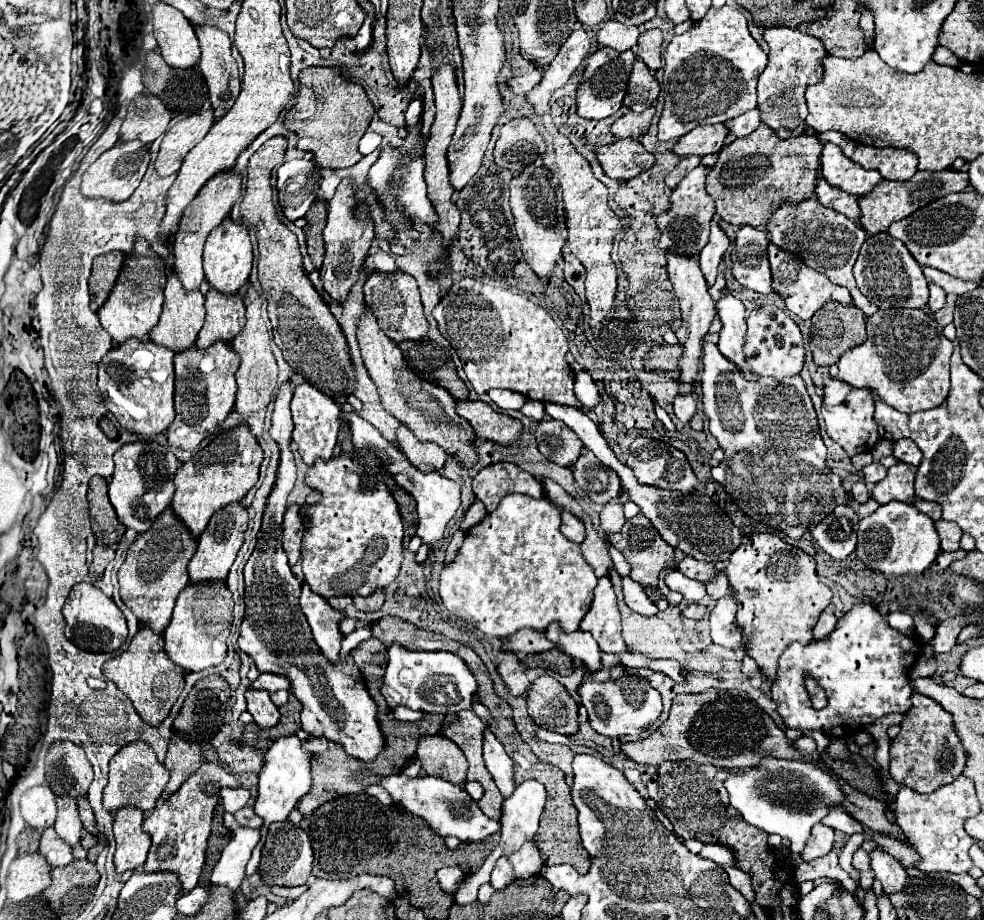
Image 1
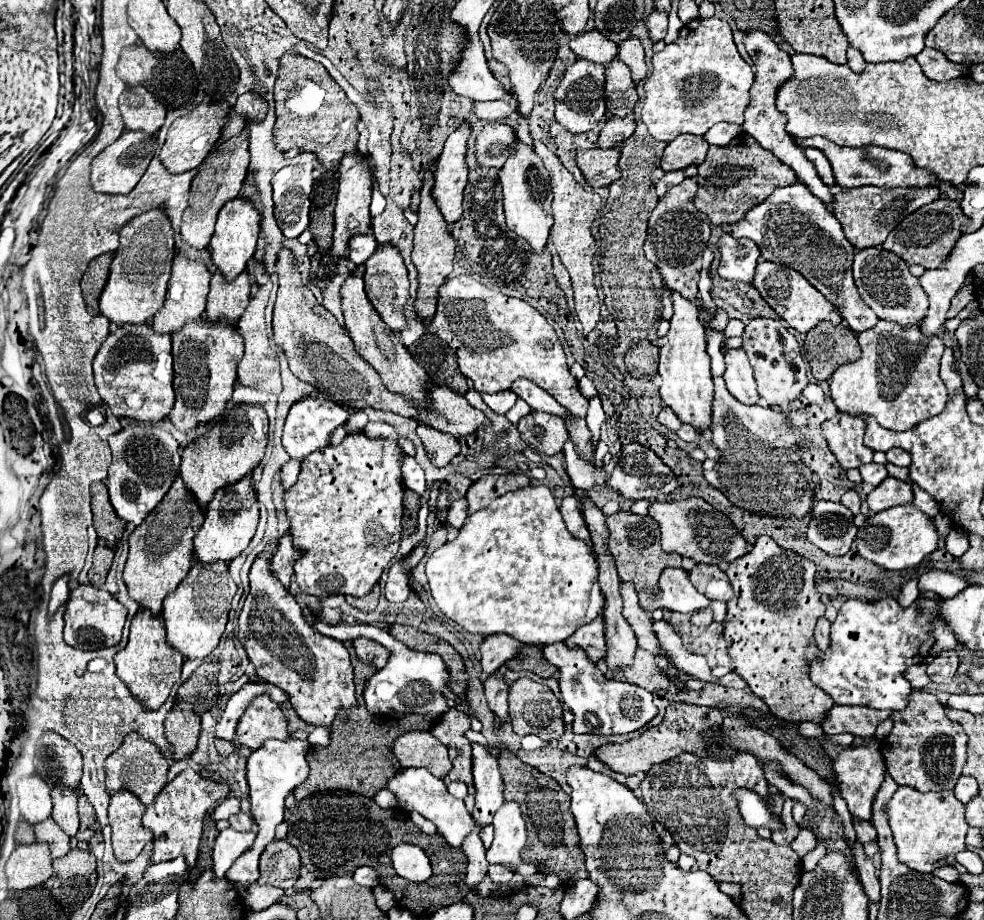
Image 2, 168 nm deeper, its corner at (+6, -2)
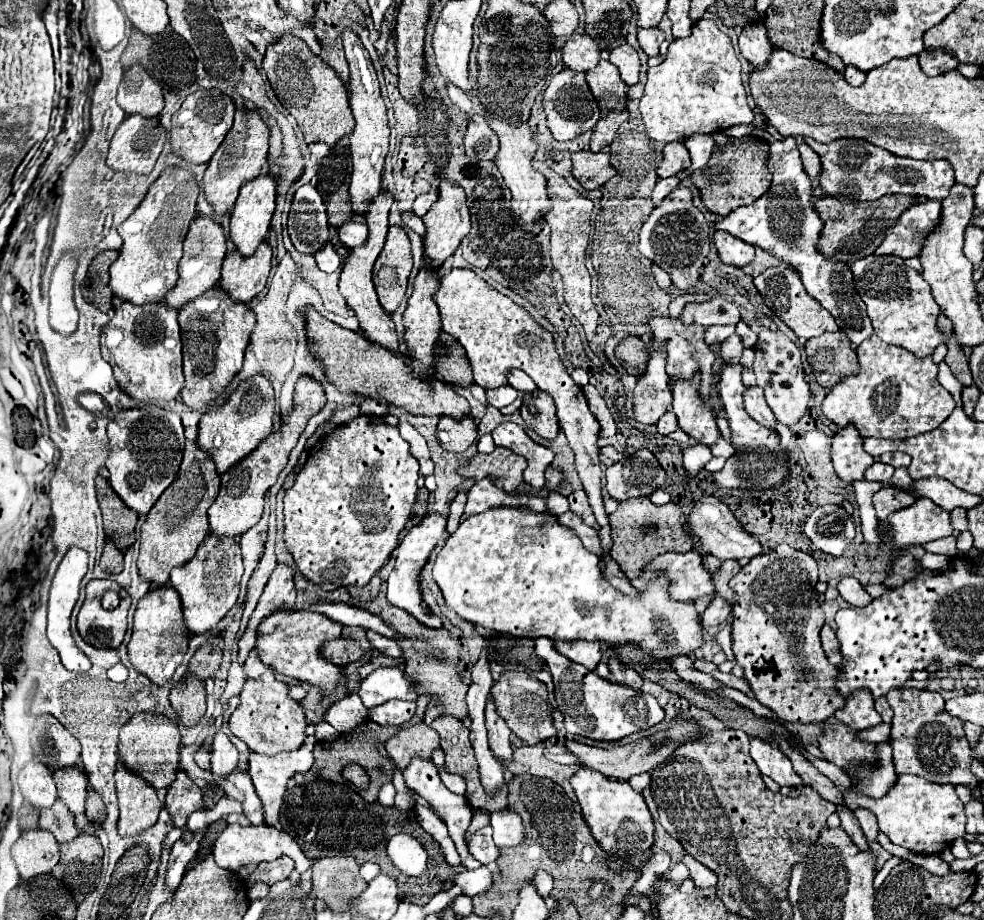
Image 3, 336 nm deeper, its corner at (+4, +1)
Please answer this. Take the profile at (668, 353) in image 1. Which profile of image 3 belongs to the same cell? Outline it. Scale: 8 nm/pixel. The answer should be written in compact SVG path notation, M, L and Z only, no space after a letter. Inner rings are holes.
M631 336L627 340L623 340L617 348L615 348L615 356L617 360L621 362L621 366L633 374L633 376L643 376L645 374L645 368L647 368L647 360L649 360L649 350L647 350L647 344L637 338L637 336Z

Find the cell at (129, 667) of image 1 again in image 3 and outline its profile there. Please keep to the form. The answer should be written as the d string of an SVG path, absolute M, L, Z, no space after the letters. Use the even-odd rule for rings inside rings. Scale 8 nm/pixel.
M165 584L163 588L149 590L137 604L133 636L129 642L129 660L131 664L143 672L151 682L163 686L171 680L175 668L181 664L183 654L187 652L189 632L187 624L183 624L183 608L179 604L179 594L175 588Z

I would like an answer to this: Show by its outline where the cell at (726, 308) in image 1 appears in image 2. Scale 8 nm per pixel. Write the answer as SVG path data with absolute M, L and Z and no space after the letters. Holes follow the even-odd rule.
M743 347L725 351L725 375L723 377L725 377L729 393L735 399L747 405L759 403L759 393L757 393L757 385L753 379L753 371L751 371L751 365Z

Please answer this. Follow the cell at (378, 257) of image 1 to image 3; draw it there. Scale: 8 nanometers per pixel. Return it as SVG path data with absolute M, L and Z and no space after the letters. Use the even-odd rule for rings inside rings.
M347 220L347 224L339 226L339 240L347 248L355 248L355 246L365 244L365 240L367 240L367 224L359 222L359 220Z

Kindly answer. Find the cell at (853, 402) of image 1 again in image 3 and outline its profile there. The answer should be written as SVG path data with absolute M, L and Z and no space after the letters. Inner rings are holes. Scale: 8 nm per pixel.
M841 428L833 436L831 460L835 466L835 474L853 484L855 480L863 480L863 472L873 464L873 458L863 450L863 438L855 428Z

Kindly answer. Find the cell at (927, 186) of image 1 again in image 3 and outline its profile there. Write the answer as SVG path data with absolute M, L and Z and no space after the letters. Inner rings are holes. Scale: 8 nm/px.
M893 194L893 196L883 196L875 202L843 202L833 196L823 196L821 200L815 202L815 212L823 220L823 230L819 238L819 252L827 258L835 258L835 262L843 264L853 264L859 258L865 258L877 250L877 246L885 238L885 230L895 224L901 212L905 212L909 206L913 206L913 196L903 196L903 194Z

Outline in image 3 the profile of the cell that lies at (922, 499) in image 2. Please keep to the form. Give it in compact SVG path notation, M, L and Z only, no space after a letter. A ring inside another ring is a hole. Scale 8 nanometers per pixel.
M899 468L899 470L895 470L895 474L893 474L893 478L891 478L891 484L897 486L897 488L903 488L903 490L909 490L911 484L913 484L913 480L909 478L907 468Z

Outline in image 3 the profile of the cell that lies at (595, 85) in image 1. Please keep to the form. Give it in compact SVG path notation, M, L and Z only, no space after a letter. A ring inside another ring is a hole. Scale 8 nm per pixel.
M569 68L555 74L543 94L543 108L547 114L547 128L555 140L573 140L575 136L593 130L597 120L601 118L599 106L585 82L583 72L573 72Z

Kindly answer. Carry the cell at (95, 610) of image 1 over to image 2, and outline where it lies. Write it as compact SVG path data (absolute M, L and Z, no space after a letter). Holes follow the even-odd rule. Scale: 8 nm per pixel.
M79 585L71 589L69 599L65 603L65 643L77 649L103 649L103 647L113 647L121 641L123 625L127 619L127 609L107 591L95 589L91 585Z

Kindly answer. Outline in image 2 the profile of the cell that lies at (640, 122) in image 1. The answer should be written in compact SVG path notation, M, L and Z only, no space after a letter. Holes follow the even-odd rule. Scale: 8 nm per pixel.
M633 113L627 115L627 117L611 117L611 119L605 123L605 127L601 129L597 145L599 145L601 149L609 149L609 147L621 149L623 143L633 135L635 127L637 127L637 123L635 123Z

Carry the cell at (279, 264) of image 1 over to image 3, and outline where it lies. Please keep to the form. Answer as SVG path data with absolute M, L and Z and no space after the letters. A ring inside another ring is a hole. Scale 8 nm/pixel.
M307 308L307 328L309 328L309 336L313 338L311 344L313 352L325 364L327 378L341 392L355 392L361 398L367 396L383 398L393 406L413 412L415 416L451 416L455 420L461 420L469 414L469 402L457 396L447 384L439 380L427 384L425 380L415 378L409 370L407 358L397 358L393 352L373 346L361 334L345 330L325 320L313 308Z

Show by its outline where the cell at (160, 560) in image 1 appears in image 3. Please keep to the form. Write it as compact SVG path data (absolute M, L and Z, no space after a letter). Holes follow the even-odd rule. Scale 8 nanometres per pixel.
M187 440L185 452L183 452L183 462L181 462L181 470L175 478L175 482L171 484L171 488L167 488L167 492L163 492L163 496L155 502L155 508L151 508L145 524L141 526L141 552L139 552L139 560L137 560L137 568L139 574L145 580L151 580L153 586L163 586L169 580L169 572L175 566L183 566L187 560L191 560L191 556L195 556L199 544L203 542L203 538L209 534L209 524L207 524L207 510L211 508L211 504L217 498L219 492L219 484L221 484L221 476L219 472L215 472L215 464L211 464L211 456L207 456L205 452L201 452L199 446L195 446L191 440Z

